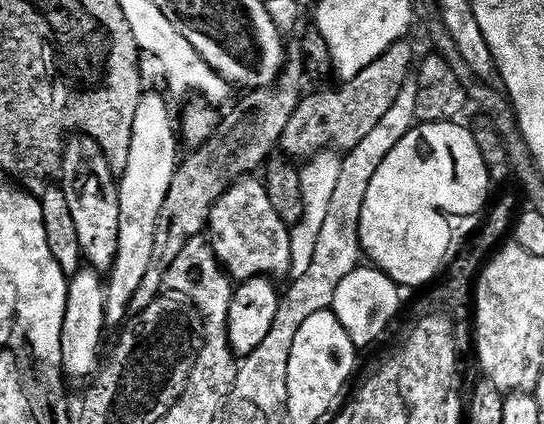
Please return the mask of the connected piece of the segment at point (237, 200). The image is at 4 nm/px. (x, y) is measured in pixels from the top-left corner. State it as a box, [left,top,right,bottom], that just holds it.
[207,178,291,282]

